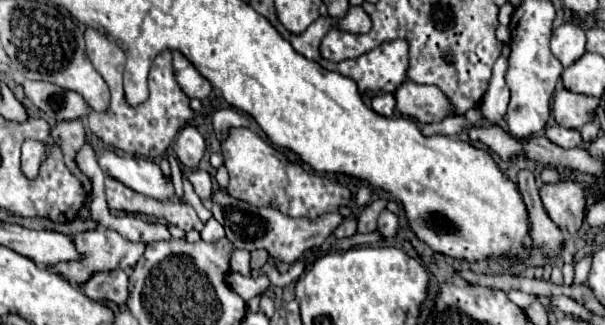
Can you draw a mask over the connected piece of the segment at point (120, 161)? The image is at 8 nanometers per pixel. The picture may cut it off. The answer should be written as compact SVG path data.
M104 151L102 155L98 155L98 163L108 171L110 177L118 179L120 183L128 185L138 193L144 193L158 201L172 201L172 199L180 201L180 197L174 191L172 177L164 175L160 165L156 165L150 159L132 155L122 157L116 155L114 151Z

